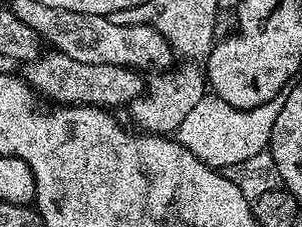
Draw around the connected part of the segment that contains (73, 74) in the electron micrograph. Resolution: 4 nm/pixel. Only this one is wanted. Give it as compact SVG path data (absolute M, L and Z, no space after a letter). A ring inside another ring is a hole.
M41 53L34 62L23 67L22 77L37 95L49 98L56 106L131 107L146 90L146 80L139 70L118 64L81 64L65 54Z

